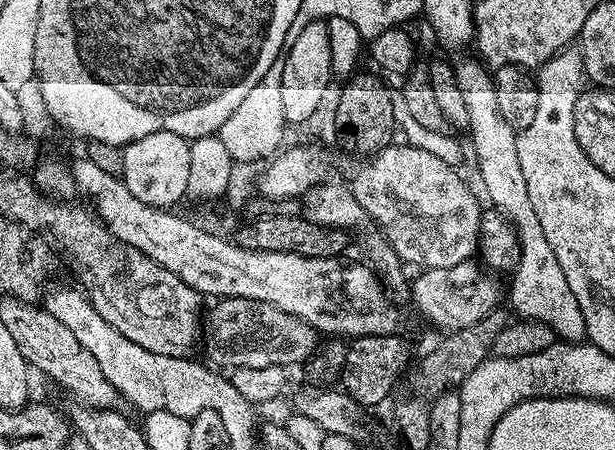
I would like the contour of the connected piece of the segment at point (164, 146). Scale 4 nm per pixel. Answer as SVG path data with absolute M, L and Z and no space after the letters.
M161 131L148 133L148 137L140 137L127 143L122 148L124 153L124 173L120 176L133 197L152 207L170 209L173 203L187 198L188 189L188 153L191 140L180 137L176 133Z

